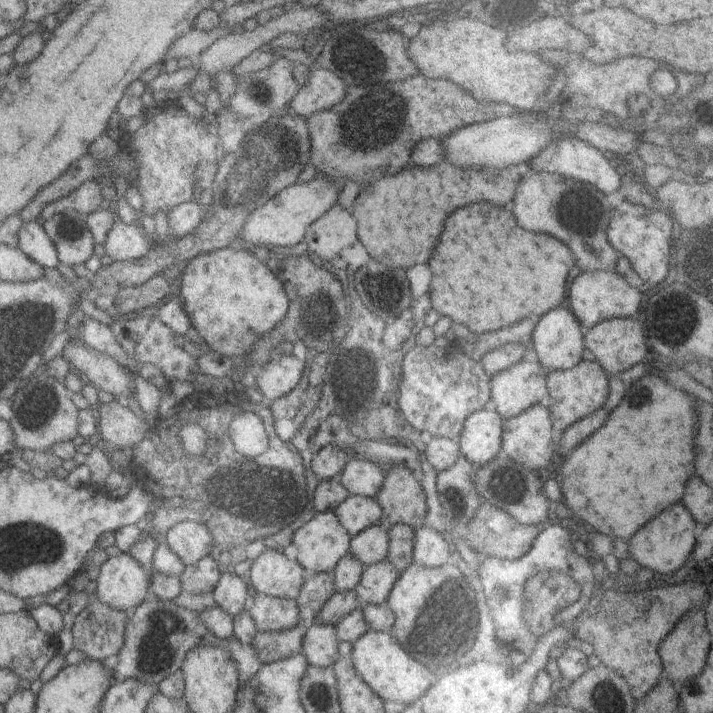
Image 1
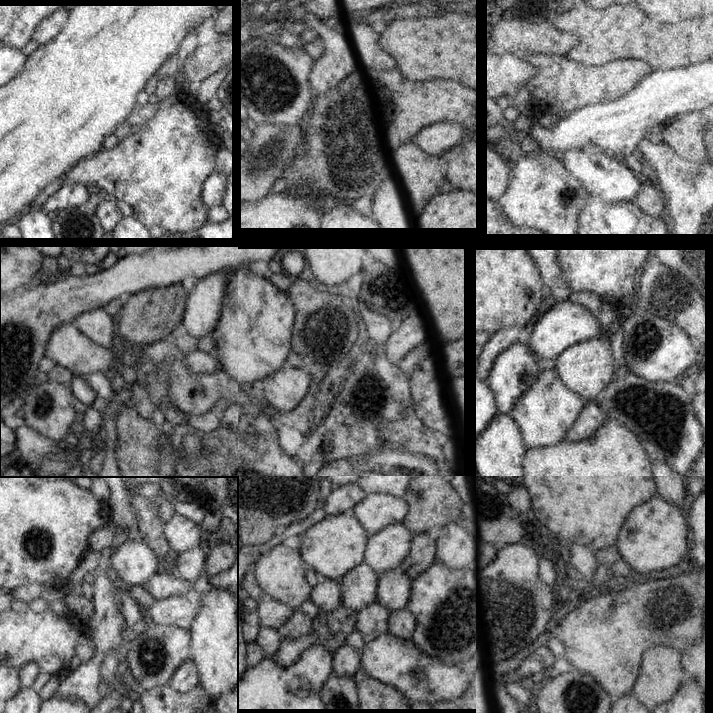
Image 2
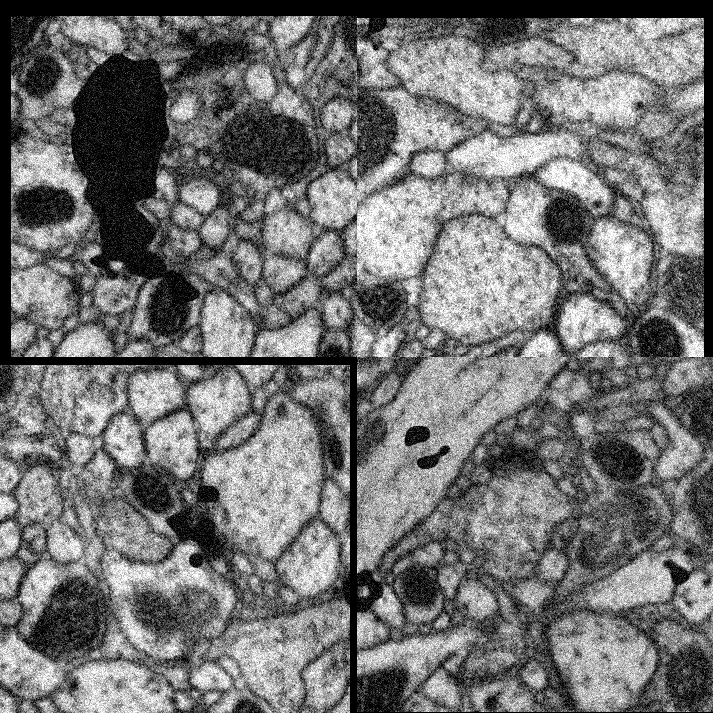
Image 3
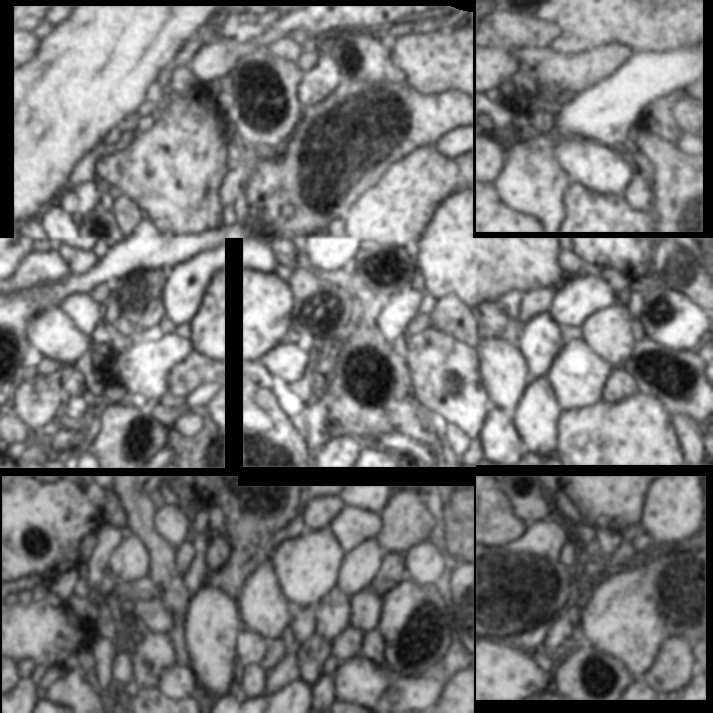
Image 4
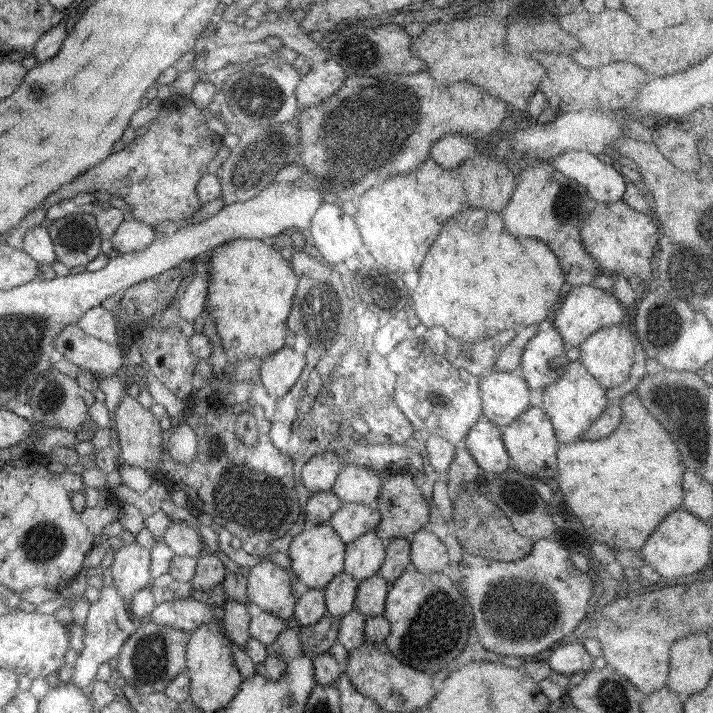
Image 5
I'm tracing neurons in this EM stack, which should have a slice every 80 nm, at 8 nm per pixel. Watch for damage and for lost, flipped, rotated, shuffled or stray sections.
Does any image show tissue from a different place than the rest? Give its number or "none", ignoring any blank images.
none

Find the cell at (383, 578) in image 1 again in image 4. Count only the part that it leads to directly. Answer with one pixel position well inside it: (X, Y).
(365, 608)

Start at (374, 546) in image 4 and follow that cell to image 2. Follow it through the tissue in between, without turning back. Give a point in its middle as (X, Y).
(387, 548)

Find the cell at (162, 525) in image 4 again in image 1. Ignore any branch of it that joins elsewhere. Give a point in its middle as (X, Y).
(189, 541)

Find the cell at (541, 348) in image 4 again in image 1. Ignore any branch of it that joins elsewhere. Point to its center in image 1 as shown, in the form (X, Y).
(558, 340)

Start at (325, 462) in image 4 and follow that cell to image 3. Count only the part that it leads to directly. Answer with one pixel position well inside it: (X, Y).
(338, 114)

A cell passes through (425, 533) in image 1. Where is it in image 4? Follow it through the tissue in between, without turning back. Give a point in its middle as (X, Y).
(427, 567)

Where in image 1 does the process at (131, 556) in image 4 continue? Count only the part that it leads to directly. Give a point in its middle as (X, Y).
(123, 583)

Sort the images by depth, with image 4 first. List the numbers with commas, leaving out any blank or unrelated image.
4, 2, 5, 3, 1

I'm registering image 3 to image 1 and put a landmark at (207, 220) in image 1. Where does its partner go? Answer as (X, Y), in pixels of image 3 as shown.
(567, 578)

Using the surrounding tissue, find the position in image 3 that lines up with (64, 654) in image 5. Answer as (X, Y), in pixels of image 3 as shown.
(81, 303)

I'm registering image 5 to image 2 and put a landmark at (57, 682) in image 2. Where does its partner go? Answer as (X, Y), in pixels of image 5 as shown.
(56, 684)

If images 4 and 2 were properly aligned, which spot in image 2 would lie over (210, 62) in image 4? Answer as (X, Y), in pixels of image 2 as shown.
(194, 68)

